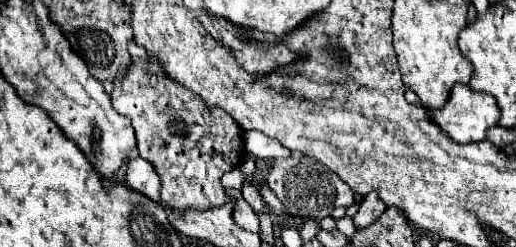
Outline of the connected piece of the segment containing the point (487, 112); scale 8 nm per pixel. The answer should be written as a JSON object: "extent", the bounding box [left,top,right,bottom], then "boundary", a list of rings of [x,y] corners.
{"extent":[429,85,499,143],"boundary":[[[455,85],[451,89],[447,103],[441,109],[429,109],[429,117],[447,133],[447,137],[451,137],[451,141],[473,143],[473,141],[483,141],[487,129],[497,123],[499,107],[493,97],[489,97],[485,93],[471,91],[469,85]]]}

